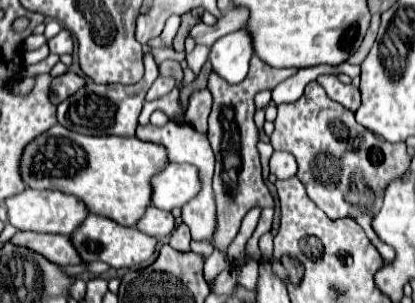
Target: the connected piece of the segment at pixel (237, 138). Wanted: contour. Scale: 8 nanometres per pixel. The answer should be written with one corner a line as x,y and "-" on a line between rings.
253,57
249,75
237,85
229,85
225,79
217,77
217,73
209,75
209,89
213,93
213,111
209,115
207,137
217,157
215,175
213,175
213,193
217,203
217,229
211,243
217,251
223,251
223,253
227,251
227,247
239,233
239,225
249,209
273,207
273,197
267,185
263,183
261,161
255,147
259,141
259,131
253,123
253,113
255,113
253,97
263,89
273,89
277,83
281,83
283,79
295,73
297,69
275,69
265,65
259,57

